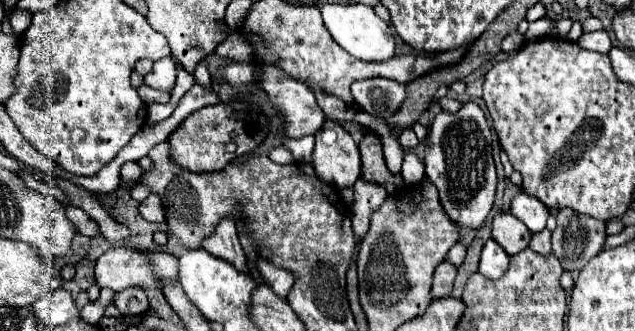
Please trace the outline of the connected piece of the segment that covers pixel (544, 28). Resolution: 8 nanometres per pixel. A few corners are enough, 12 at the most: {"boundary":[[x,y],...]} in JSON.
{"boundary":[[550,16],[530,22],[526,40],[538,40],[552,30]]}

